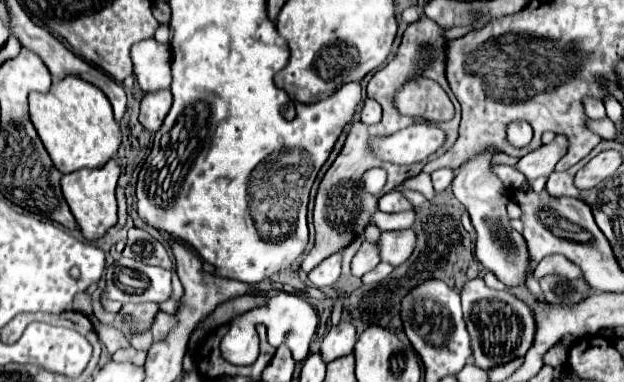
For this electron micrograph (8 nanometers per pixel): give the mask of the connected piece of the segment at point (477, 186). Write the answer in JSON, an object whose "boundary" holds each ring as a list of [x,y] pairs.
{"boundary":[[[488,153],[488,157],[476,157],[476,161],[468,161],[468,165],[464,165],[464,169],[460,169],[456,173],[452,191],[454,191],[456,199],[470,213],[472,225],[478,233],[476,259],[510,289],[510,287],[524,285],[526,275],[530,271],[530,253],[526,249],[526,241],[524,241],[522,233],[514,231],[510,225],[510,217],[506,211],[510,195],[508,195],[508,189],[504,187],[504,183],[500,181],[500,177],[490,169],[492,155],[494,153]]]}

